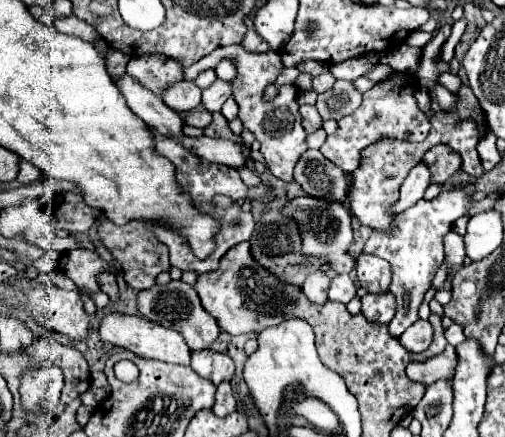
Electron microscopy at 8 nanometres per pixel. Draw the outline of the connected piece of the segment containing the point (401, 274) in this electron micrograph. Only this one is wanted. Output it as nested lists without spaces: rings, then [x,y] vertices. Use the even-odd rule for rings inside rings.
[[[448,190],[442,192],[438,198],[434,198],[432,202],[420,200],[414,208],[408,208],[406,212],[402,212],[396,217],[392,223],[396,231],[380,233],[373,231],[366,242],[363,253],[373,254],[378,258],[384,258],[390,262],[392,266],[392,282],[390,282],[390,292],[396,296],[396,316],[392,318],[392,322],[388,324],[388,332],[394,338],[400,338],[404,334],[404,330],[408,326],[412,326],[418,320],[418,308],[424,300],[426,290],[430,288],[436,270],[442,266],[444,262],[444,246],[442,246],[442,236],[446,232],[452,230],[454,222],[466,214],[468,204],[472,200],[484,200],[486,194],[484,192],[476,192],[472,198],[468,194],[464,194],[462,190]],[[402,294],[410,294],[412,298],[412,306],[408,306],[408,312],[404,312],[402,306]]]

